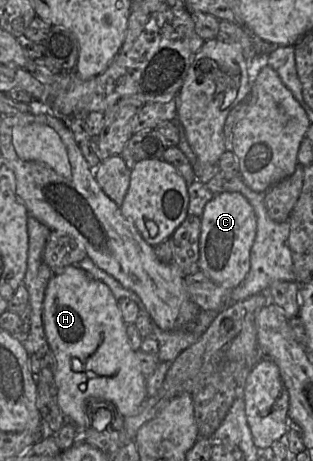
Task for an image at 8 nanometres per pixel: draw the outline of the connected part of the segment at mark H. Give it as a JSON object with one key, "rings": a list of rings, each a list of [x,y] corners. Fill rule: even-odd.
{"rings":[[[77,265],[65,267],[60,273],[52,275],[45,290],[43,303],[43,324],[50,350],[55,356],[53,386],[58,406],[67,419],[77,429],[91,426],[91,412],[98,406],[107,407],[123,417],[138,413],[147,399],[146,377],[137,367],[135,352],[129,344],[126,326],[118,302],[110,289],[101,281],[93,278]],[[73,358],[79,358],[84,371],[75,372],[71,368]]]}

